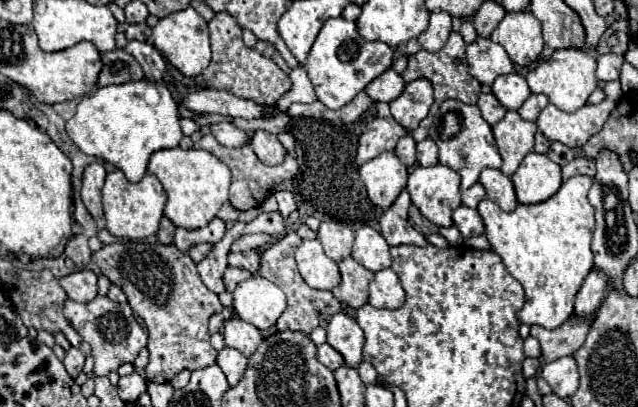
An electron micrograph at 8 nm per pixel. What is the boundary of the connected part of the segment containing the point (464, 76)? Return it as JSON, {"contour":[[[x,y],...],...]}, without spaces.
{"contour":[[[451,33],[449,35],[449,39],[447,39],[447,43],[443,45],[443,49],[439,49],[439,51],[435,51],[435,53],[429,53],[429,51],[419,51],[419,53],[415,53],[415,55],[409,55],[407,57],[407,69],[401,73],[401,77],[403,77],[403,81],[413,81],[413,77],[417,79],[417,77],[423,77],[423,79],[427,79],[427,81],[431,81],[431,85],[433,85],[433,91],[435,91],[435,103],[433,103],[433,111],[431,111],[431,115],[425,119],[425,121],[421,121],[421,125],[411,133],[413,135],[413,139],[415,141],[423,141],[425,137],[427,137],[427,133],[429,133],[429,125],[431,125],[431,119],[433,119],[433,113],[435,113],[435,109],[445,101],[445,99],[459,99],[459,101],[463,101],[463,103],[471,103],[471,105],[475,105],[477,103],[477,99],[479,99],[479,93],[481,93],[481,83],[477,81],[477,79],[473,79],[469,73],[467,73],[467,61],[465,61],[465,41],[463,41],[463,37],[459,35],[459,33]]]}

